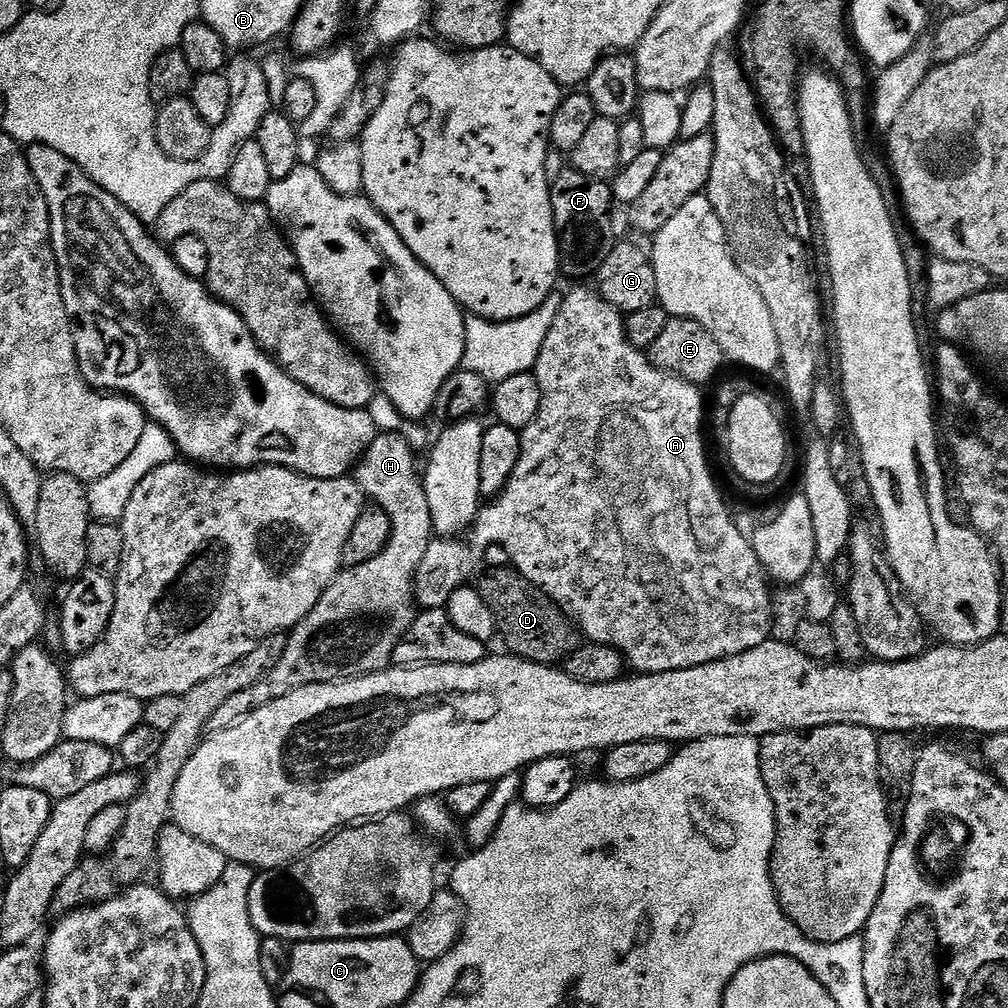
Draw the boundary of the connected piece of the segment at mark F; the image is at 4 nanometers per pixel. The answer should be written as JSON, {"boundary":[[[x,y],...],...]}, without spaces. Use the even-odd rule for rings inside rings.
{"boundary":[[[568,166],[563,170],[565,172],[555,173],[554,179],[551,181],[550,187],[552,190],[552,209],[554,210],[554,226],[556,227],[556,236],[560,239],[560,267],[563,275],[568,276],[588,276],[599,273],[600,269],[604,267],[604,263],[612,257],[614,246],[618,243],[618,236],[616,236],[616,224],[612,221],[612,206],[614,207],[613,199],[613,185],[611,183],[597,180],[595,176],[587,176],[578,171],[577,168]]]}

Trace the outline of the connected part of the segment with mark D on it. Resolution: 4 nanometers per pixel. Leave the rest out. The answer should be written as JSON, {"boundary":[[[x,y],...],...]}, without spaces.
{"boundary":[[[493,568],[485,571],[478,583],[478,591],[490,606],[496,619],[499,635],[504,635],[508,643],[507,651],[524,660],[533,660],[539,664],[563,665],[574,650],[582,643],[582,633],[574,623],[573,617],[565,612],[555,600],[551,600],[541,588],[534,585],[517,572],[515,568]]]}

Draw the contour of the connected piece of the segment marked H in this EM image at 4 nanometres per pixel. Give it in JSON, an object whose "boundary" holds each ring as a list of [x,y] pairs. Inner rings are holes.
{"boundary":[[[380,432],[370,442],[370,446],[364,451],[354,468],[354,479],[363,489],[365,497],[374,499],[375,507],[386,510],[390,518],[392,533],[390,542],[378,554],[378,558],[370,558],[370,562],[362,562],[353,568],[345,567],[334,582],[318,598],[314,610],[302,618],[302,622],[291,629],[288,636],[286,654],[278,658],[278,666],[270,670],[250,690],[242,690],[242,694],[234,694],[222,705],[210,718],[207,726],[209,733],[221,732],[232,728],[238,722],[242,722],[254,710],[274,702],[278,698],[286,698],[299,688],[305,688],[311,684],[336,684],[340,680],[353,680],[356,676],[369,676],[375,672],[383,672],[392,664],[394,650],[398,650],[398,642],[404,637],[404,633],[410,630],[410,626],[416,621],[418,615],[418,603],[416,600],[416,575],[418,568],[422,566],[422,558],[426,558],[426,550],[434,538],[432,527],[432,515],[430,514],[430,502],[426,498],[424,489],[424,477],[421,465],[416,465],[417,449],[411,448],[402,438],[393,432]]]}

